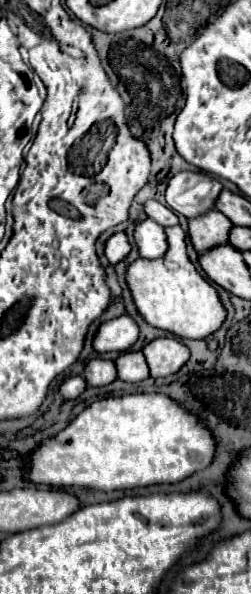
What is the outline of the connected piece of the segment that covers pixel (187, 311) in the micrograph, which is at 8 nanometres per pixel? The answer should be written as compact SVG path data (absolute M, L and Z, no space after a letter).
M180 225L166 227L164 233L168 239L168 251L160 259L136 259L126 269L126 285L130 289L132 301L148 325L170 331L178 337L204 339L222 325L226 309L222 307L216 289L190 263L184 243L186 233L180 229Z

